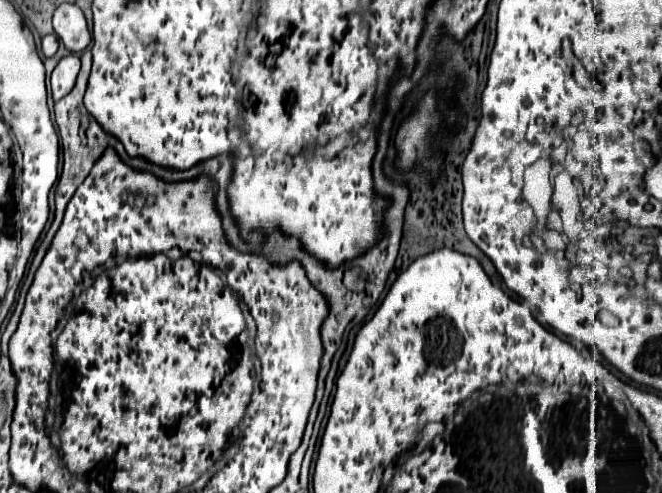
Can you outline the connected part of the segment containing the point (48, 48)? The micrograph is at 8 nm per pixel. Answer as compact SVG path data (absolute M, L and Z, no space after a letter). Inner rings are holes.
M45 35L43 37L41 51L43 51L45 57L53 57L57 53L57 47L59 47L59 43L57 43L57 37L55 35Z

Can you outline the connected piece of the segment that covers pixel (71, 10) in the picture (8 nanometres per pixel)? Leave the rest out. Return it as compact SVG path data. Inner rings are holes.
M61 3L53 13L53 29L65 47L73 53L81 53L89 41L91 33L83 11L73 3Z

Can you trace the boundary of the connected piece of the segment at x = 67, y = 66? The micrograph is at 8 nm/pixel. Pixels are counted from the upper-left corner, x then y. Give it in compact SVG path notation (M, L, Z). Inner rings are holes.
M67 55L57 63L57 67L51 73L51 91L53 91L55 101L63 99L73 89L77 73L79 73L79 57L77 55Z

